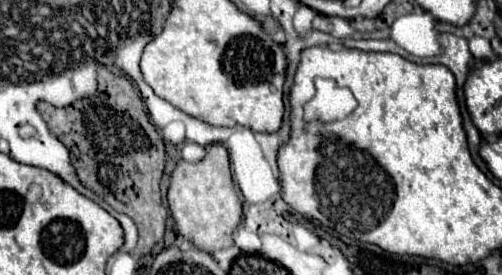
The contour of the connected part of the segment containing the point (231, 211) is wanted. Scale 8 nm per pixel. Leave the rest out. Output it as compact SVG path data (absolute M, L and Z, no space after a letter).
M212 144L206 150L206 158L196 164L178 162L168 188L168 204L178 232L196 248L214 254L234 244L232 234L242 222L242 204L236 196L226 148L222 144Z

